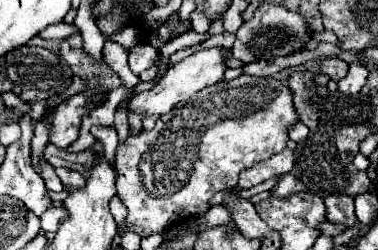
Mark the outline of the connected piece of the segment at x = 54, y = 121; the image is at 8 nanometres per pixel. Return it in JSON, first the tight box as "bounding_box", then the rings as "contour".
{"bounding_box":[49,94,93,149],"contour":[[[77,94],[71,96],[69,100],[61,102],[55,108],[55,114],[51,118],[51,138],[49,142],[55,144],[57,148],[65,149],[74,143],[79,137],[79,128],[81,128],[81,118],[85,112],[93,110],[93,104],[87,104],[87,94]]]}

